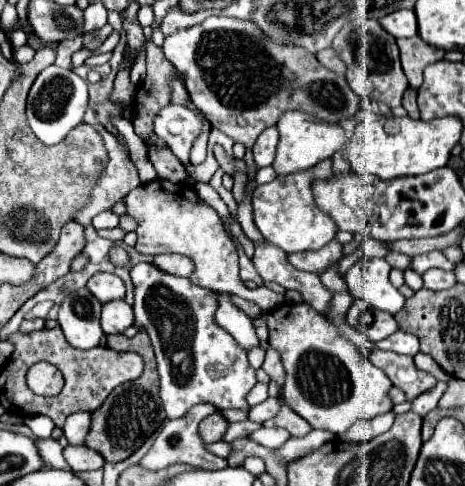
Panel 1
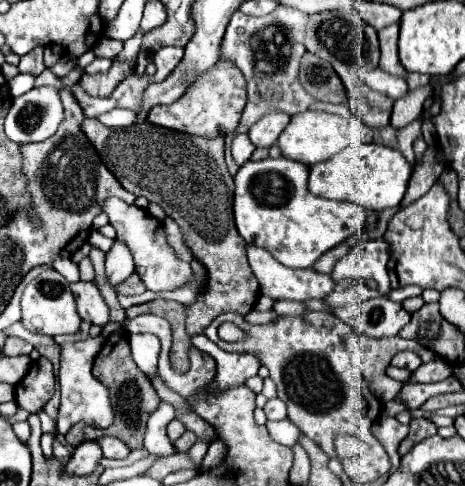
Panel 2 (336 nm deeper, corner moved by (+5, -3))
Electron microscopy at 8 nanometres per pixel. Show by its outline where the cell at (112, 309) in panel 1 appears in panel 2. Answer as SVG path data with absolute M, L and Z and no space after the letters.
M80 280L80 282L70 284L70 290L76 298L78 314L82 320L86 320L90 324L98 324L98 326L108 324L108 306L102 300L94 282L82 282Z

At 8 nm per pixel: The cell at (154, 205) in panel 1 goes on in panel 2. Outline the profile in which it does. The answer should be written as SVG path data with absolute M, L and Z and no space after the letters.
M108 198L108 200L102 202L102 212L108 214L110 224L118 232L118 240L126 242L128 248L132 250L134 264L136 264L136 274L144 282L146 290L152 290L152 292L174 290L174 288L182 286L186 280L192 278L190 264L176 258L172 248L166 244L166 234L164 234L162 224L154 216L150 216L146 210L136 208L134 204L130 206L130 204L122 202L120 198Z

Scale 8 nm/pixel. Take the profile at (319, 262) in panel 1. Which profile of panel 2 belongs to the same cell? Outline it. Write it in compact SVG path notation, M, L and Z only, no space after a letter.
M246 244L246 254L248 254L248 262L260 282L260 294L268 296L270 300L298 300L298 302L306 302L312 298L324 298L330 292L334 292L336 282L328 276L328 274L318 274L312 272L312 268L306 270L292 270L292 268L284 268L280 262L276 262L264 248L256 248L254 244Z

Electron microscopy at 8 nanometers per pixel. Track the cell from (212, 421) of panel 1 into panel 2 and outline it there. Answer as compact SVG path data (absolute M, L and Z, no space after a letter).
M184 432L184 434L176 440L174 448L176 448L176 452L188 452L188 450L194 446L194 442L196 442L196 434L194 434L194 432Z

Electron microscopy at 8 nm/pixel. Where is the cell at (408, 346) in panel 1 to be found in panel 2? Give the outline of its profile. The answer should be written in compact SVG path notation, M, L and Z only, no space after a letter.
M398 352L398 354L392 358L392 366L406 368L406 370L410 370L410 372L414 372L420 364L422 364L422 360L420 360L420 356L414 354L414 352Z

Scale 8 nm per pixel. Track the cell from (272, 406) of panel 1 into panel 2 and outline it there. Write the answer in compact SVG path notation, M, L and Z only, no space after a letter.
M272 398L264 406L268 420L284 420L286 418L286 404L280 398Z

